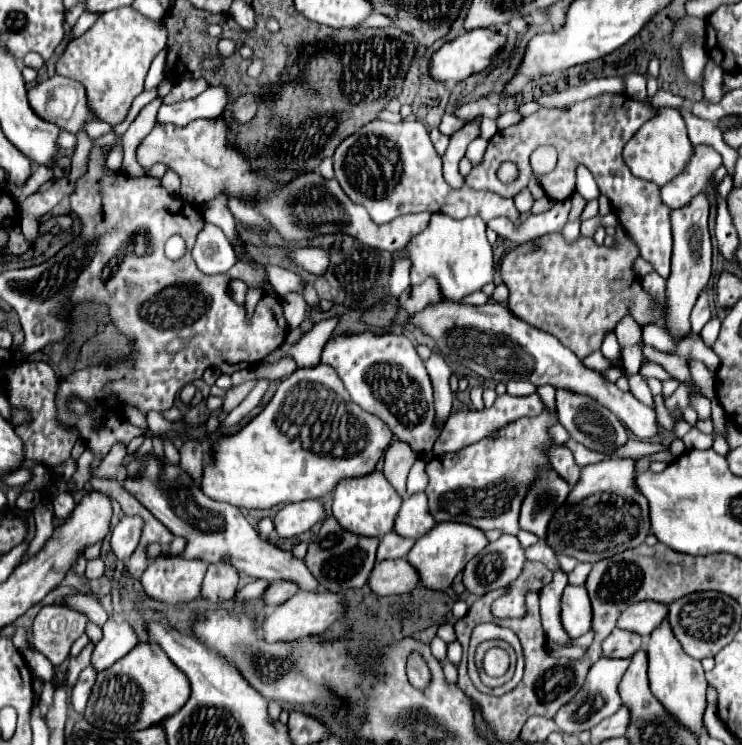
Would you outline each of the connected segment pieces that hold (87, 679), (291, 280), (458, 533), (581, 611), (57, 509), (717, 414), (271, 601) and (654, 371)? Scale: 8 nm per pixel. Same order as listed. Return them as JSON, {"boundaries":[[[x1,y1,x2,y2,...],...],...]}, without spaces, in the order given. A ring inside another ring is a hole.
{"boundaries":[[[90,666,84,668,76,686,74,686,74,690,72,690,72,706,74,706,76,712,84,712,94,682,96,682,96,672]],[[266,264,264,266,268,270,268,278,270,278,270,284,276,288,276,292,280,296,288,294,288,292,298,292,300,290,300,276,286,270,286,268,280,268,280,266,274,266,274,264]],[[440,522,428,534,416,540,412,550,408,552,408,562,420,570,420,584,432,590,450,590,454,576,488,544,488,538,482,530,460,522]],[[566,586,562,594,562,626,572,636,578,638,592,630,592,604,586,586]],[[66,492,58,494,58,496,52,500,52,504,54,504,54,518,56,518,56,520,68,518,70,512,74,510,74,498,72,498,72,494,66,494]],[[716,398,712,400,712,422,714,422,714,428,716,428,718,432,722,432,722,434,724,434,726,416,724,416,724,410,722,410,722,406,720,406,720,402,718,402]],[[280,580,280,582,272,582,270,584,270,588,266,590,266,594,264,594,264,602,266,602,266,606,278,606,280,602,286,602,292,594,296,594,300,588,294,584,294,582,284,582,284,580]],[[652,362,642,363,639,372,644,378,657,378,660,381,673,378,662,366]]]}

